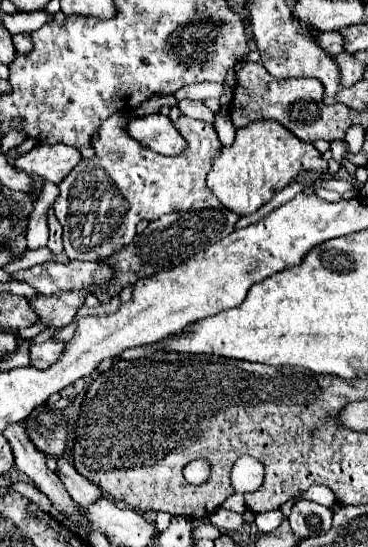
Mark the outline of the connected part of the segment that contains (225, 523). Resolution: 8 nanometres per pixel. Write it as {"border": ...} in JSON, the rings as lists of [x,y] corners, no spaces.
{"border":[[[219,507],[219,509],[209,517],[209,521],[211,521],[211,525],[215,525],[217,529],[223,529],[223,531],[237,531],[237,529],[243,525],[243,515]]]}

